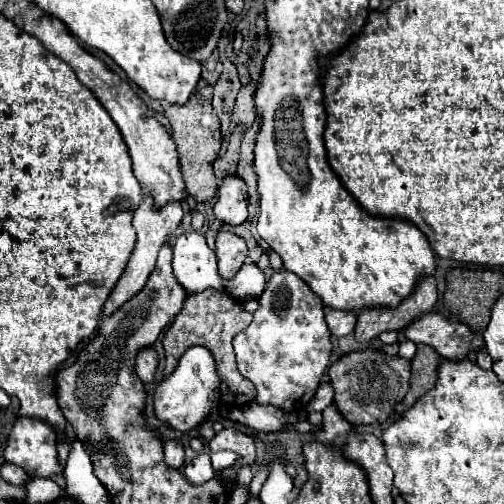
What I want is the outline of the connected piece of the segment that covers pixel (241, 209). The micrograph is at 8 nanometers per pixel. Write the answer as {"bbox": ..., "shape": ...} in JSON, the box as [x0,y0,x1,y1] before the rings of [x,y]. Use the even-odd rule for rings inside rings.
{"bbox":[214,175,248,225],"shape":[[[228,175],[220,189],[218,189],[218,201],[214,203],[214,215],[222,223],[240,225],[248,217],[248,191],[240,177]]]}

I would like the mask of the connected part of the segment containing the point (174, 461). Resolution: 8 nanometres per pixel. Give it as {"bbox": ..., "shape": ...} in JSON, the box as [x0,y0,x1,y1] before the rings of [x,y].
{"bbox":[164,441,184,469],"shape":[[[166,441],[164,443],[164,455],[166,455],[166,465],[172,469],[180,469],[184,465],[184,447],[178,445],[176,441]]]}

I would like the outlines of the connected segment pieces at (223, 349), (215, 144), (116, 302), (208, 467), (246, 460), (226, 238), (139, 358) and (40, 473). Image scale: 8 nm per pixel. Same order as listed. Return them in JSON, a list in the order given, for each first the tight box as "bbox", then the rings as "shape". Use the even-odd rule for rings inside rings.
[{"bbox":[162,289,256,407],"shape":[[[206,289],[206,291],[200,291],[200,293],[188,295],[186,301],[184,301],[184,307],[174,317],[174,321],[170,323],[170,327],[166,329],[164,339],[162,339],[164,353],[166,353],[164,375],[170,375],[174,371],[180,355],[186,353],[186,349],[190,349],[194,345],[200,345],[200,347],[206,347],[216,361],[218,377],[222,381],[222,403],[232,405],[232,407],[250,403],[256,397],[256,389],[246,377],[240,375],[240,371],[236,369],[234,353],[232,353],[232,339],[240,331],[244,331],[250,323],[252,323],[252,313],[248,313],[234,297],[230,297],[224,291]]]},{"bbox":[166,89,220,201],"shape":[[[202,89],[202,91],[194,93],[184,105],[168,105],[166,107],[166,117],[170,121],[172,139],[178,147],[178,155],[180,155],[180,171],[186,181],[188,193],[194,195],[196,201],[212,199],[218,189],[212,165],[220,151],[220,131],[218,131],[220,123],[218,123],[218,115],[214,115],[210,95],[212,95],[210,89]]]},{"bbox":[104,197,184,317],"shape":[[[146,197],[140,203],[140,207],[134,211],[134,221],[132,221],[132,225],[134,225],[134,229],[138,233],[138,241],[136,241],[134,253],[132,253],[132,257],[130,257],[130,261],[128,261],[128,265],[126,265],[122,277],[120,277],[120,281],[116,283],[116,287],[110,293],[108,301],[104,303],[104,317],[108,317],[114,311],[118,311],[126,301],[130,301],[138,291],[142,291],[142,287],[146,285],[150,273],[154,271],[154,265],[156,265],[156,257],[158,257],[160,247],[170,239],[168,235],[172,235],[176,231],[176,227],[182,221],[182,215],[184,215],[184,211],[182,211],[182,205],[180,203],[168,203],[160,211],[154,211],[150,197]]]},{"bbox":[184,453,216,485],"shape":[[[208,453],[196,455],[196,457],[186,465],[184,475],[186,475],[186,479],[188,479],[192,485],[202,485],[202,483],[210,481],[210,479],[216,475],[216,471],[214,471],[214,467],[212,467],[212,463],[210,463],[210,455],[208,455]]]},{"bbox":[210,427,256,479],"shape":[[[234,427],[216,433],[214,439],[210,441],[210,449],[212,449],[212,451],[234,451],[234,453],[242,455],[242,463],[236,463],[234,467],[230,467],[230,469],[226,469],[226,471],[222,473],[222,475],[228,477],[228,479],[232,479],[236,467],[252,465],[252,463],[254,463],[254,457],[256,457],[256,443],[254,443],[254,439],[252,439],[248,433],[238,431],[238,429],[234,429]]]},{"bbox":[216,231,248,279],"shape":[[[220,231],[216,235],[216,257],[218,257],[218,275],[222,279],[232,279],[240,267],[244,265],[244,259],[248,255],[246,241],[234,233]]]},{"bbox":[136,347,158,383],"shape":[[[142,347],[142,351],[136,353],[136,373],[144,383],[152,381],[156,365],[158,365],[158,357],[152,347]]]},{"bbox":[4,417,64,477],"shape":[[[20,417],[4,449],[8,463],[20,465],[30,477],[58,477],[64,465],[56,451],[56,431],[42,419]]]}]

